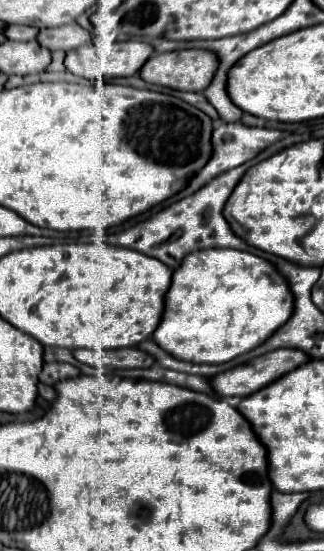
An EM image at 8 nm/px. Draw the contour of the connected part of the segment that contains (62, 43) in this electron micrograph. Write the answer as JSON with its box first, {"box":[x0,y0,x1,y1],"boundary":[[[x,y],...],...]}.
{"box":[37,23,91,51],"boundary":[[[69,23],[55,29],[41,29],[37,33],[37,41],[41,47],[47,47],[49,51],[57,51],[57,49],[69,51],[87,45],[91,41],[91,33],[79,27],[77,23]]]}

